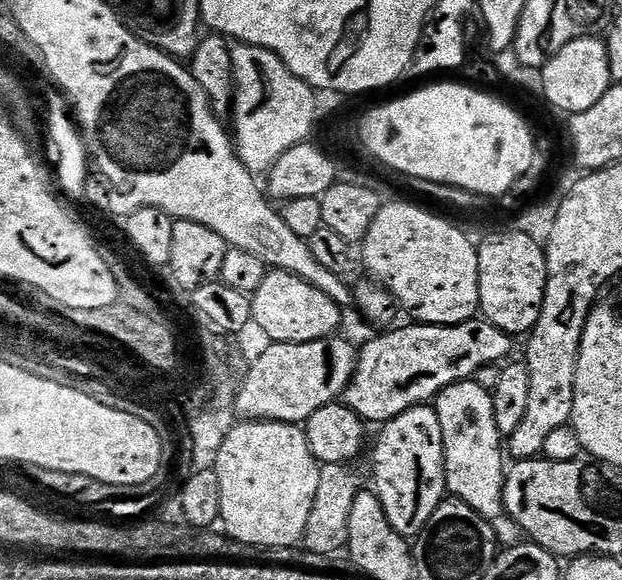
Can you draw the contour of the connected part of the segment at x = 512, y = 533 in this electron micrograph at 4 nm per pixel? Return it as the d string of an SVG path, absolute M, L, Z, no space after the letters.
M474 380L457 381L439 393L433 402L440 419L446 460L446 487L451 498L463 501L489 521L499 546L523 544L524 534L506 513L502 502L502 488L506 482L507 466L502 466L504 438L496 427L496 411L492 411L491 390L478 386Z

